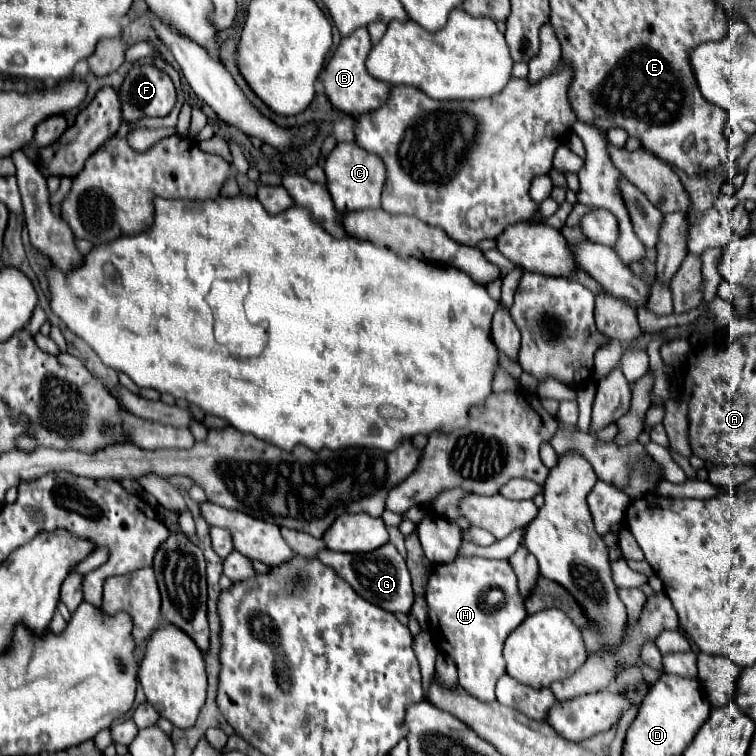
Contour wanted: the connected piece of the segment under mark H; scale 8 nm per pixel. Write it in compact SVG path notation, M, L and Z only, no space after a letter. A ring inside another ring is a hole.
M456 557L452 563L436 565L432 577L426 587L426 603L428 603L428 631L436 643L436 647L450 655L458 669L458 683L476 699L480 701L494 701L494 687L496 681L506 673L506 663L502 657L502 647L508 637L524 619L524 599L518 591L518 579L504 559L484 559L484 557ZM484 597L494 597L492 605L484 601Z

